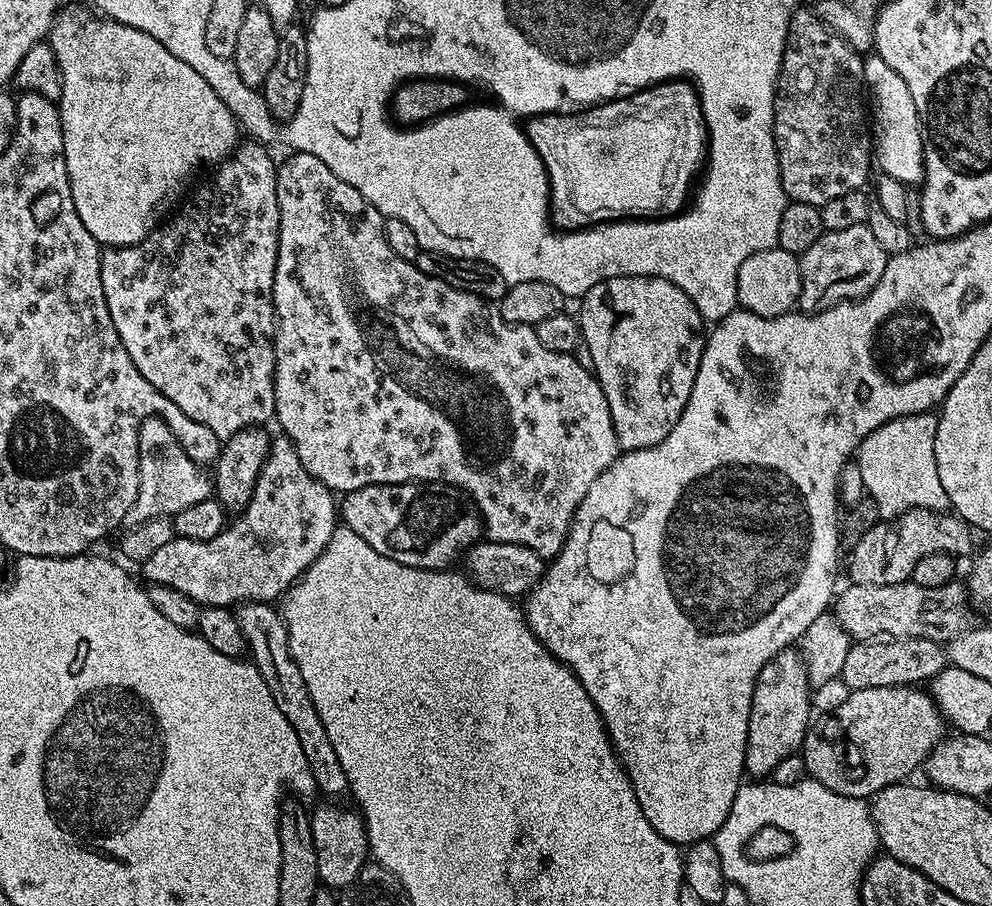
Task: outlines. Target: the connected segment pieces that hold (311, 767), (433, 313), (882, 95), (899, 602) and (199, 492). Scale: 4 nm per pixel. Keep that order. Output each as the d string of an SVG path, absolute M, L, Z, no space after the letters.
M248 601L235 609L236 618L242 626L244 643L251 663L262 674L278 710L294 726L298 738L302 742L302 754L306 754L308 776L316 783L316 788L324 796L340 796L349 791L348 779L342 770L342 762L338 762L338 754L334 754L334 746L326 734L326 726L322 726L322 718L310 698L310 690L306 678L302 678L302 670L294 662L290 654L290 642L283 615L276 612L271 603Z
M305 152L288 154L284 161L282 159L279 161L276 170L276 189L278 190L280 229L278 230L278 258L274 270L274 294L272 295L274 310L276 311L276 343L274 345L276 350L276 369L274 370L276 415L274 420L275 423L280 423L279 431L288 437L288 441L294 446L294 450L298 450L298 458L302 458L302 466L306 466L306 470L310 470L310 474L314 478L321 480L326 487L332 489L333 493L336 494L353 492L362 486L370 486L371 484L410 484L413 482L448 484L452 488L460 489L476 503L476 509L480 512L482 521L482 532L487 539L503 544L513 544L514 546L526 546L532 548L534 554L545 558L551 558L559 554L566 542L572 519L582 502L582 498L586 498L591 484L594 483L594 478L598 478L598 474L602 474L602 470L606 470L612 465L618 455L614 422L610 418L610 406L606 402L606 394L602 394L602 386L596 381L591 367L583 359L581 359L582 361L575 360L577 358L575 355L546 350L546 346L542 346L542 342L538 342L535 327L506 322L502 318L499 307L483 300L478 294L458 290L430 274L422 274L422 270L418 270L413 261L398 258L398 254L394 254L394 250L390 250L390 242L386 242L386 234L384 233L386 218L384 215L374 206L370 206L370 202L366 202L366 198L362 198L362 194L358 194L358 190L354 190L354 186L342 182L342 178L338 178L338 174L334 174L334 170L330 170L330 166L326 166L326 162L322 162L322 158L314 158L314 154L306 154Z
M875 54L863 57L864 86L870 97L870 135L874 141L874 164L883 175L916 186L924 179L924 133L920 115L910 98L910 89L882 58Z
M959 579L951 580L942 586L918 586L911 582L903 584L887 584L886 586L870 586L869 584L849 583L844 593L841 591L834 600L834 615L836 620L851 636L853 641L879 640L891 638L905 640L906 638L926 638L937 642L947 642L970 628L973 623L973 605L970 603L967 587Z
M147 416L140 421L138 434L138 490L132 500L132 505L124 515L125 529L138 526L150 518L166 516L174 518L189 506L209 499L214 492L214 480L208 476L201 465L196 464L188 457L186 450L174 438L170 426L160 416Z

